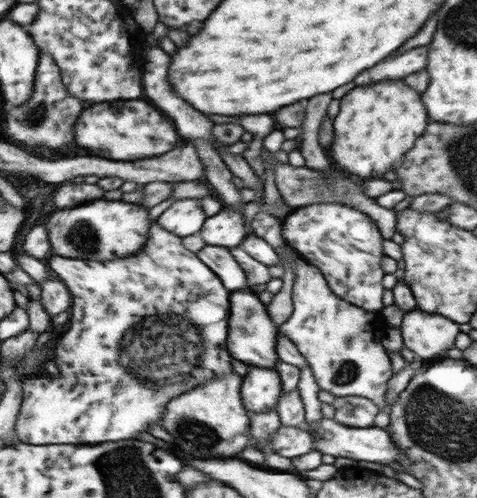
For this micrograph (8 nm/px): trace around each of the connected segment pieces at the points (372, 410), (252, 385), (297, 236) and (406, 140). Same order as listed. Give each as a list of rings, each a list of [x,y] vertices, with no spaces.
[[[339,397],[335,401],[335,420],[350,428],[374,427],[373,418],[379,407],[363,397]]]
[[[248,366],[248,372],[243,376],[243,402],[252,413],[278,410],[283,392],[283,381],[279,371]]]
[[[316,202],[291,210],[282,226],[287,245],[325,274],[329,287],[337,296],[367,311],[382,310],[383,292],[387,292],[383,280],[387,280],[387,273],[381,262],[383,256],[387,256],[387,252],[383,252],[383,240],[387,238],[381,236],[371,218],[339,202]]]
[[[399,80],[357,86],[341,100],[341,112],[335,118],[331,156],[343,170],[359,178],[379,178],[401,166],[403,154],[425,130],[425,118],[419,94]]]

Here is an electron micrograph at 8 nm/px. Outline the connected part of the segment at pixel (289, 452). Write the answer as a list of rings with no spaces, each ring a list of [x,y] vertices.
[[[282,425],[271,440],[273,449],[279,455],[294,460],[296,457],[309,454],[315,449],[314,436],[304,427],[294,428]]]

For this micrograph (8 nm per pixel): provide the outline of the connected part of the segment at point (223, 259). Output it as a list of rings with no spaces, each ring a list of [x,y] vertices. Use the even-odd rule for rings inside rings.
[[[207,246],[199,251],[199,258],[218,273],[223,285],[231,293],[251,288],[246,269],[239,264],[231,248]]]

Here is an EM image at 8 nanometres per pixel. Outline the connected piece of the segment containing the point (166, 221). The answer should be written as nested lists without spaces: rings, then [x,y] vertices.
[[[200,198],[179,199],[179,202],[175,202],[167,212],[159,216],[159,224],[163,224],[163,228],[183,238],[201,233],[206,221],[207,214]]]

